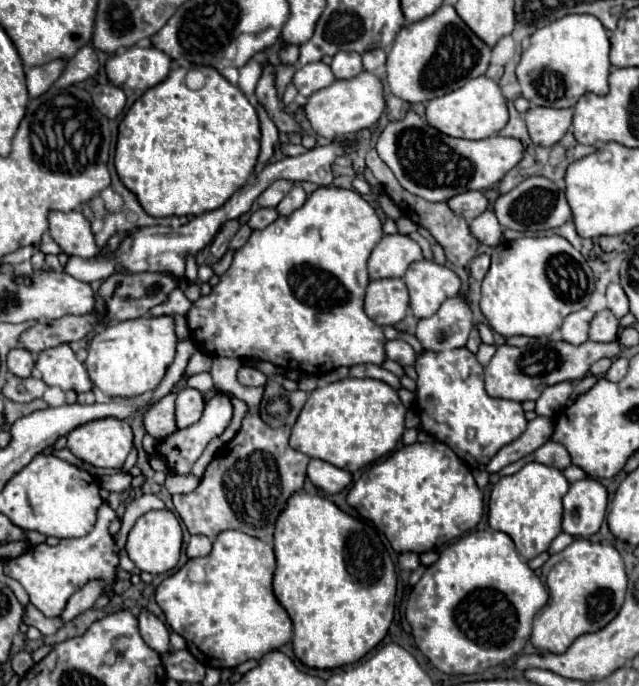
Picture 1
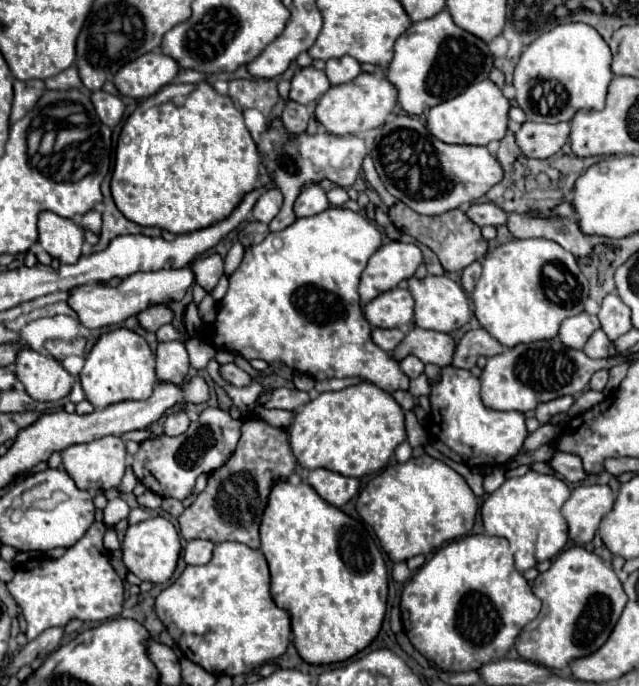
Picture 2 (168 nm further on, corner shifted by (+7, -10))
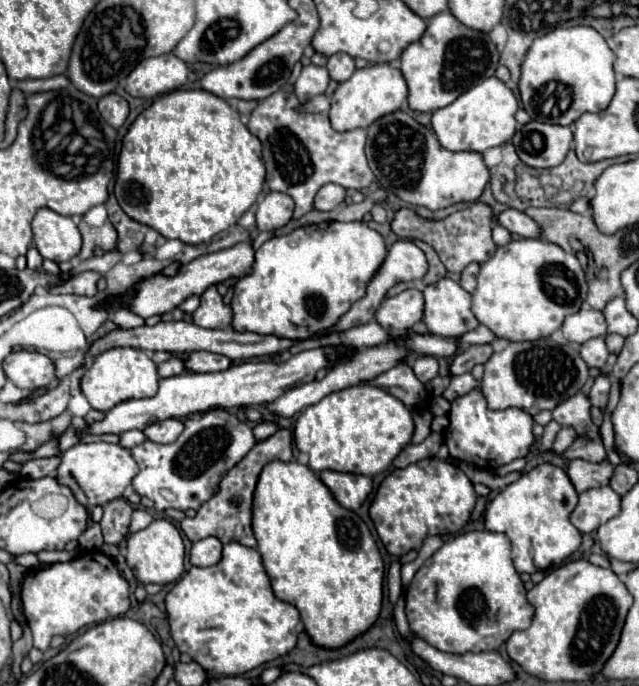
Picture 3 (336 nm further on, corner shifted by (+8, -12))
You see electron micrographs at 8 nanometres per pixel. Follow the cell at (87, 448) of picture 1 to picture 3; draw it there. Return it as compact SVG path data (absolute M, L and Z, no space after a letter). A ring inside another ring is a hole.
M78 442L68 452L64 452L62 462L58 466L56 480L72 490L76 500L92 508L96 504L106 504L118 496L124 494L124 490L130 486L132 478L138 474L138 466L134 458L130 456L130 450L122 448L120 444L106 444L106 442Z

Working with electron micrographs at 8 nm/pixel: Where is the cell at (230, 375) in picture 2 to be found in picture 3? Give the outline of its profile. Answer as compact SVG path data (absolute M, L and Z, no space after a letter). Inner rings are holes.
M190 352L190 358L184 364L190 372L222 372L232 366L232 360L212 352Z

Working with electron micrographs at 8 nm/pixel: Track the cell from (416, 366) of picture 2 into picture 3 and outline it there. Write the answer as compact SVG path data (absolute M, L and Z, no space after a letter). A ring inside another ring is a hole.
M432 356L416 358L410 366L412 366L414 374L418 376L418 380L424 382L424 384L426 384L428 380L432 380L432 378L438 374L438 362L436 362L436 358L432 358Z

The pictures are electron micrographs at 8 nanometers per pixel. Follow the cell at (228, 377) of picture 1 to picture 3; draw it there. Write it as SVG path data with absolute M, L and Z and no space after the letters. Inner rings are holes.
M284 428L276 430L276 434L272 434L270 438L256 442L254 448L220 480L218 492L208 502L204 502L200 506L196 516L184 518L180 522L180 528L188 536L188 540L196 542L196 540L202 540L202 538L208 538L208 536L216 536L222 544L238 542L242 546L256 548L256 538L254 538L254 532L252 532L254 490L256 490L256 482L258 482L262 468L268 462L274 462L274 460L282 460L282 462L292 460L292 434Z

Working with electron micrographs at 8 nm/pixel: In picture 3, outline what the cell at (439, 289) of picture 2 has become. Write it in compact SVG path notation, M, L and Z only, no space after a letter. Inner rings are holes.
M442 278L422 290L424 294L424 318L428 332L454 338L470 332L478 326L476 316L470 310L470 294L454 280Z

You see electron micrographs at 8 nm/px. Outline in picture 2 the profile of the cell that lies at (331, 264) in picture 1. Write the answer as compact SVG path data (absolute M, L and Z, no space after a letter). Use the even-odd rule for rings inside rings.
M327 208L323 214L297 218L287 230L271 232L261 244L249 246L235 274L229 278L229 290L219 302L217 320L207 336L217 350L239 352L247 360L261 358L269 364L285 362L295 372L309 374L315 380L357 376L373 382L385 392L409 390L409 378L385 350L373 344L371 324L363 318L359 304L359 278L373 252L381 248L381 232L363 214L345 208Z

